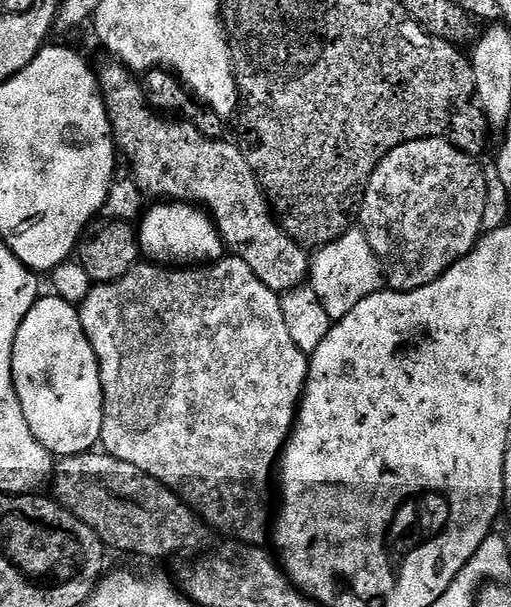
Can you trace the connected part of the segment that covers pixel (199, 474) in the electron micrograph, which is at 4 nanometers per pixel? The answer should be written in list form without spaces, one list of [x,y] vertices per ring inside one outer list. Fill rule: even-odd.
[[[226,255],[219,261],[200,267],[162,267],[156,263],[138,263],[134,269],[127,271],[127,275],[123,275],[123,279],[102,281],[94,284],[90,293],[79,304],[79,312],[81,322],[83,323],[83,331],[95,351],[95,359],[99,363],[99,375],[101,376],[101,386],[103,387],[103,427],[101,428],[100,448],[123,463],[131,463],[131,467],[139,467],[139,471],[151,475],[151,479],[159,479],[159,483],[163,483],[186,501],[210,530],[216,531],[218,529],[219,532],[226,533],[224,535],[226,538],[246,545],[264,546],[271,537],[271,509],[269,513],[268,507],[265,506],[265,496],[269,493],[269,476],[272,473],[274,476],[275,470],[279,465],[281,450],[285,447],[285,442],[288,440],[293,428],[293,422],[297,420],[297,406],[301,404],[301,395],[305,392],[305,380],[309,374],[309,357],[295,345],[295,342],[291,339],[290,332],[287,331],[286,320],[283,317],[283,307],[281,306],[281,297],[278,293],[267,288],[254,275],[251,267],[247,267],[247,263],[243,263],[243,259],[232,255]]]

